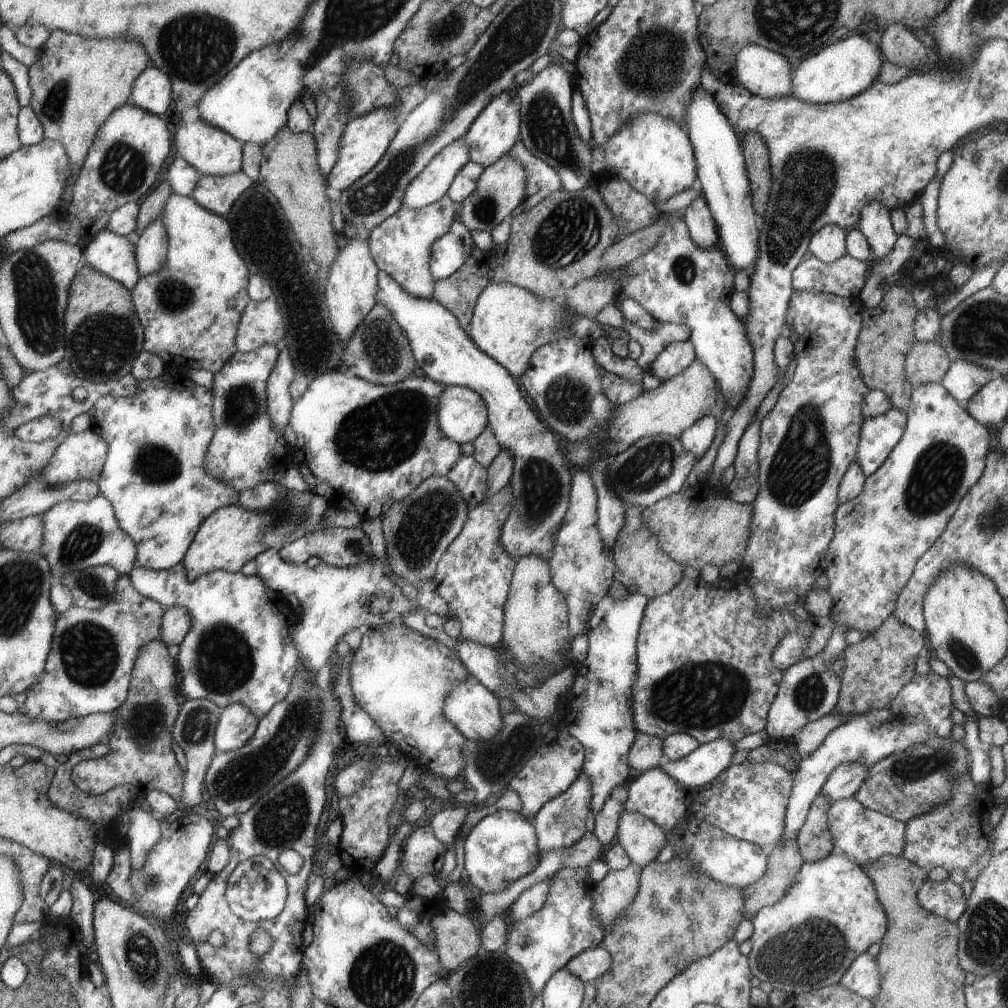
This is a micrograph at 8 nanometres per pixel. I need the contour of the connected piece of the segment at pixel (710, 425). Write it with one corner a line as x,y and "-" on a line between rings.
710,414
698,420
687,430
684,430
679,439
686,452
690,452
690,454
694,454
700,459
712,445
716,431
716,418

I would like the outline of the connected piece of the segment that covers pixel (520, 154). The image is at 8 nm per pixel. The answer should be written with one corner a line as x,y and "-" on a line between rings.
520,139
507,154
504,154
504,158
506,156
512,156
514,160
518,160
526,172
526,198
520,202
520,205
524,206
524,212
537,206
552,192
563,189
558,172
531,154

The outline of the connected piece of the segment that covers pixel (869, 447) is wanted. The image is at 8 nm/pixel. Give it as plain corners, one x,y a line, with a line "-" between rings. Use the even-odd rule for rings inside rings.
894,407
886,414
864,419
856,460
866,477
874,474
884,464
902,439
906,424
906,412

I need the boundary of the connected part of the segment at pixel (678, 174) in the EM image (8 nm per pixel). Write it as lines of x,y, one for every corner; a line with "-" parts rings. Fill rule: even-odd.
642,112
630,121
626,120
620,126
620,130
606,140
606,144
602,144
602,146
594,144
591,150
594,177
602,175
620,176
637,192
642,192
648,196
648,199
657,200
659,207
666,203
666,200
672,198
674,194
691,188
697,178
696,158
686,130
675,124
670,118
662,118
656,112

